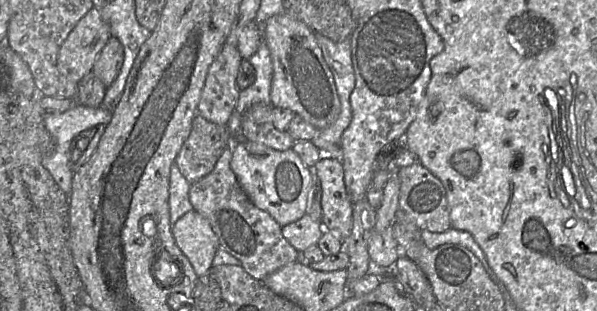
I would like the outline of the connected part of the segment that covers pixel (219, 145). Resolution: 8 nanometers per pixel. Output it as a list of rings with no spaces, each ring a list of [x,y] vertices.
[[[198,113],[175,163],[192,184],[214,169],[223,150],[229,145],[233,145],[232,129],[212,123]]]

